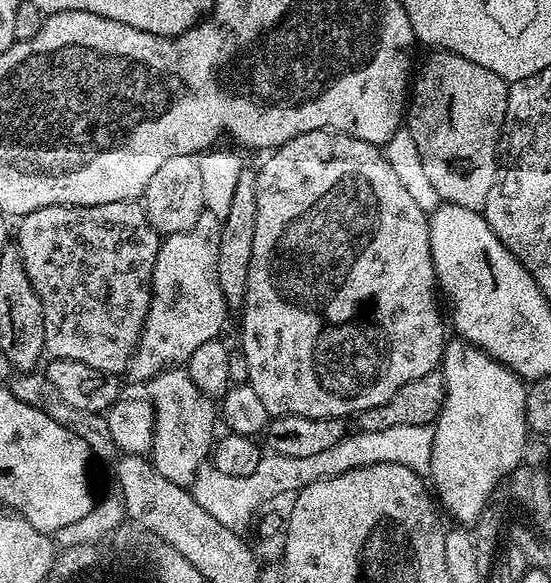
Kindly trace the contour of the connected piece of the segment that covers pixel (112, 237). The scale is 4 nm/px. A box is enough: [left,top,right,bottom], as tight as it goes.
[16,201,160,376]

